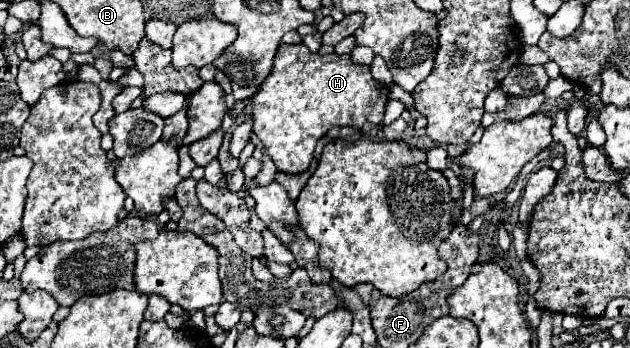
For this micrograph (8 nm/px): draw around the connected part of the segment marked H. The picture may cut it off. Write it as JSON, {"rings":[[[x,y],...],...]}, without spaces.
{"rings":[[[281,44],[275,56],[275,64],[271,74],[261,84],[259,92],[251,98],[251,118],[253,118],[253,132],[263,142],[263,148],[267,156],[275,162],[279,172],[285,174],[301,174],[309,168],[315,144],[321,136],[327,134],[333,126],[351,126],[361,128],[365,122],[381,124],[385,104],[389,100],[389,88],[381,82],[377,82],[371,76],[371,70],[367,66],[359,66],[351,60],[349,54],[313,54],[303,44]]]}

